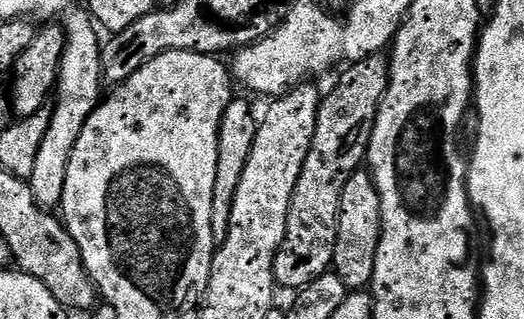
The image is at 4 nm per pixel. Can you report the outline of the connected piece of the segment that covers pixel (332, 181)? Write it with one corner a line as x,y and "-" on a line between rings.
384,54
361,59
344,69
346,71
334,85
333,92
322,98
313,145
291,197
287,233
273,266
273,277
278,287
306,287
332,268
343,189
366,162
373,122
389,90
389,59

